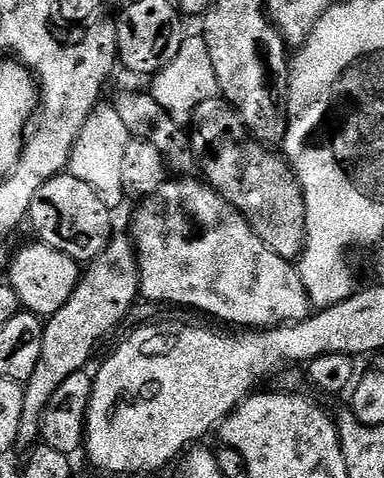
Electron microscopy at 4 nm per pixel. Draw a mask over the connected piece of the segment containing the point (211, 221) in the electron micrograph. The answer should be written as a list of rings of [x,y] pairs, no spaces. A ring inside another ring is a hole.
[[[193,177],[170,178],[158,191],[140,200],[138,207],[141,208],[133,215],[131,238],[137,249],[141,295],[153,303],[194,307],[237,329],[268,329],[308,319],[311,314],[309,294],[296,266],[282,255],[276,255],[253,232],[245,216],[240,215],[208,182],[189,178]]]

